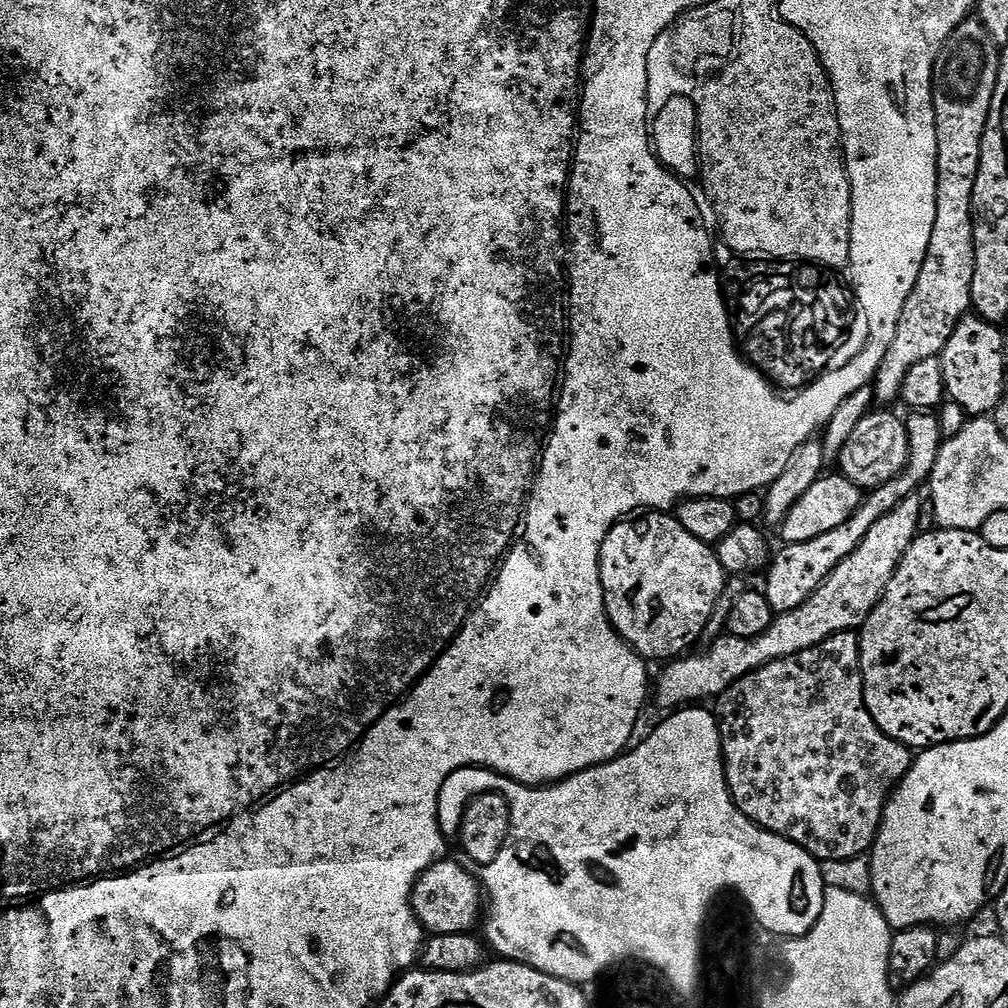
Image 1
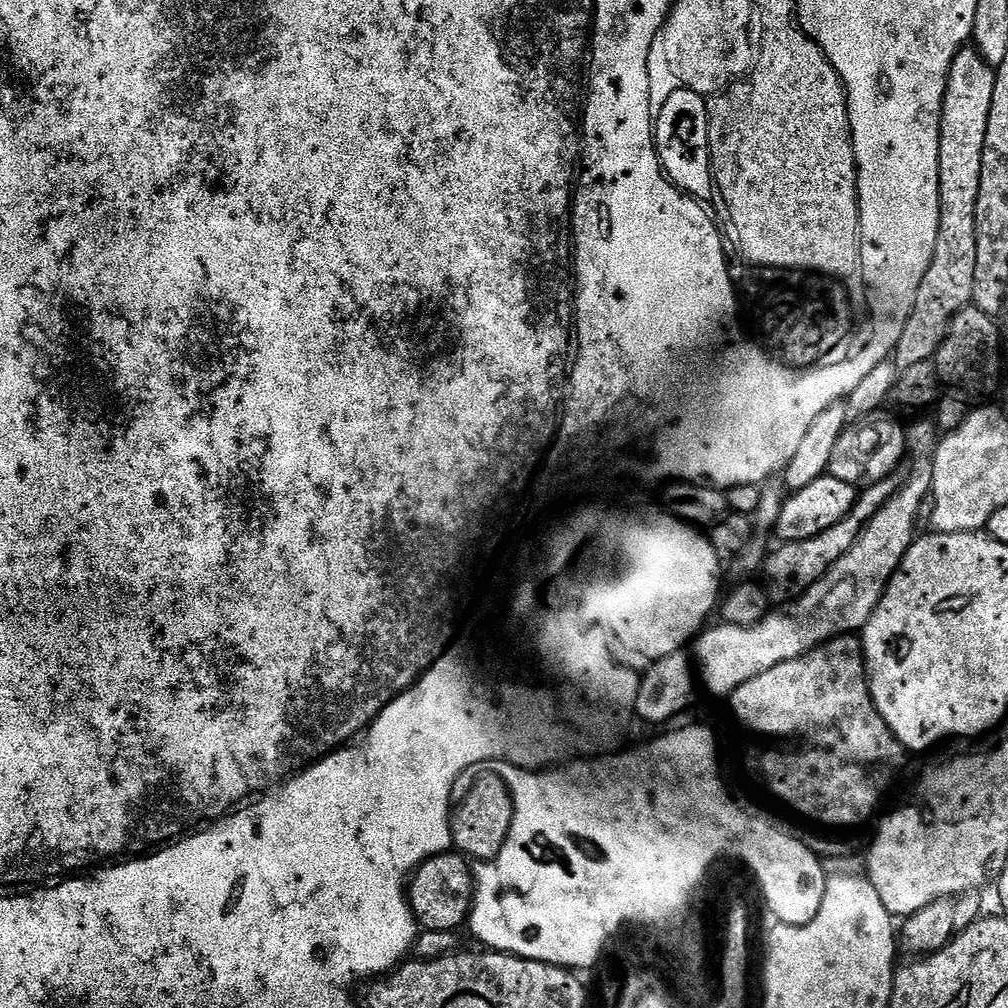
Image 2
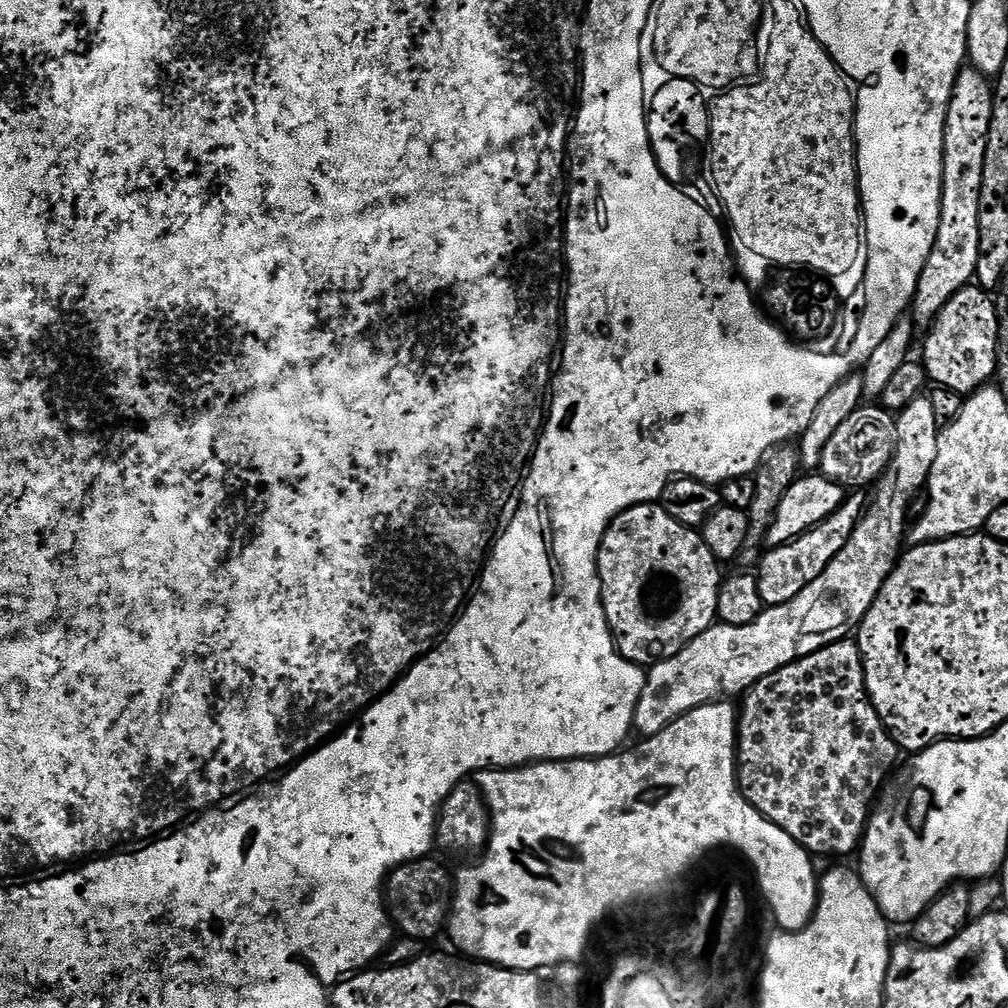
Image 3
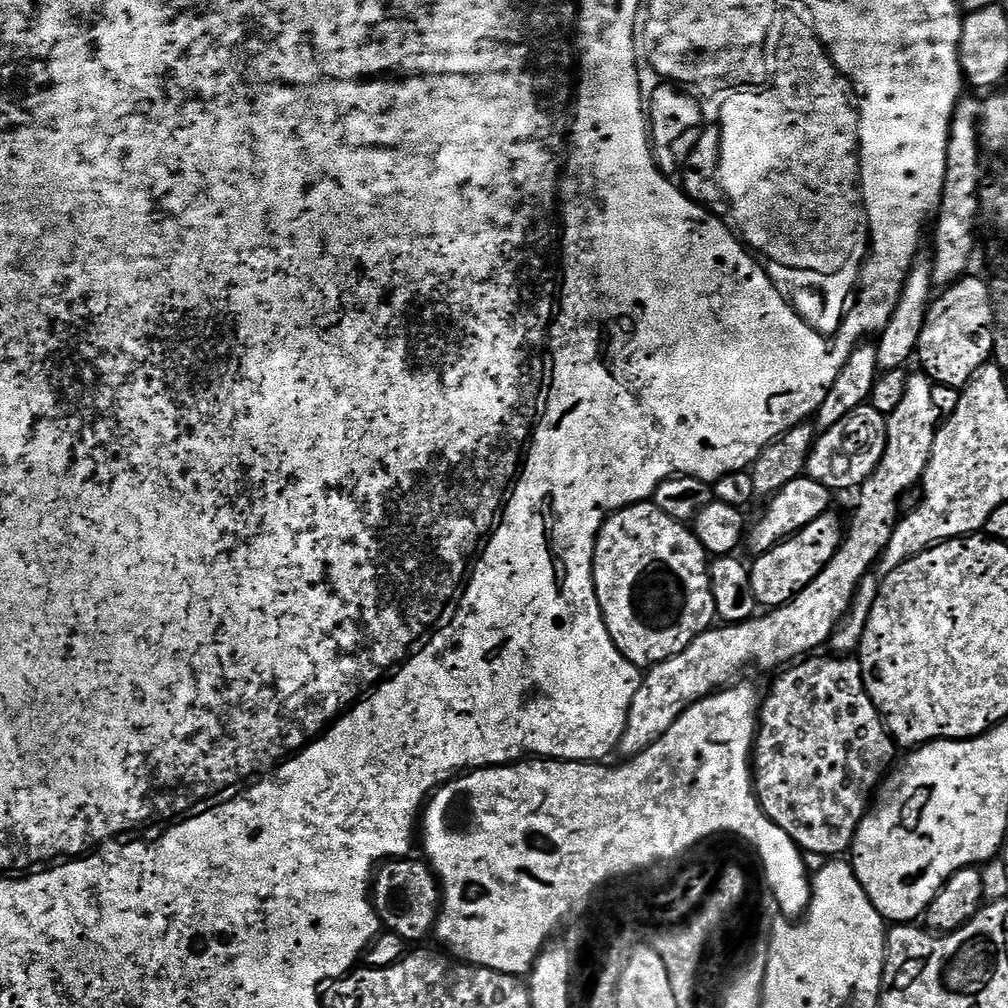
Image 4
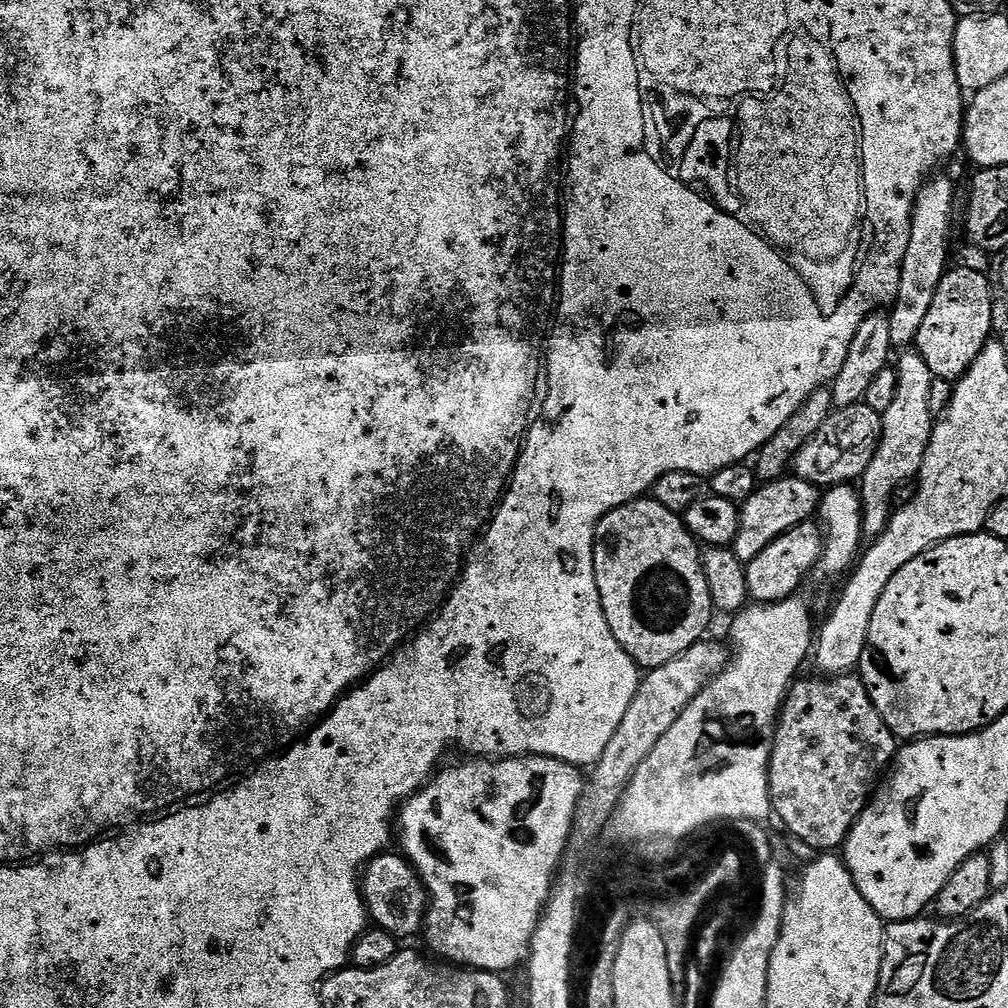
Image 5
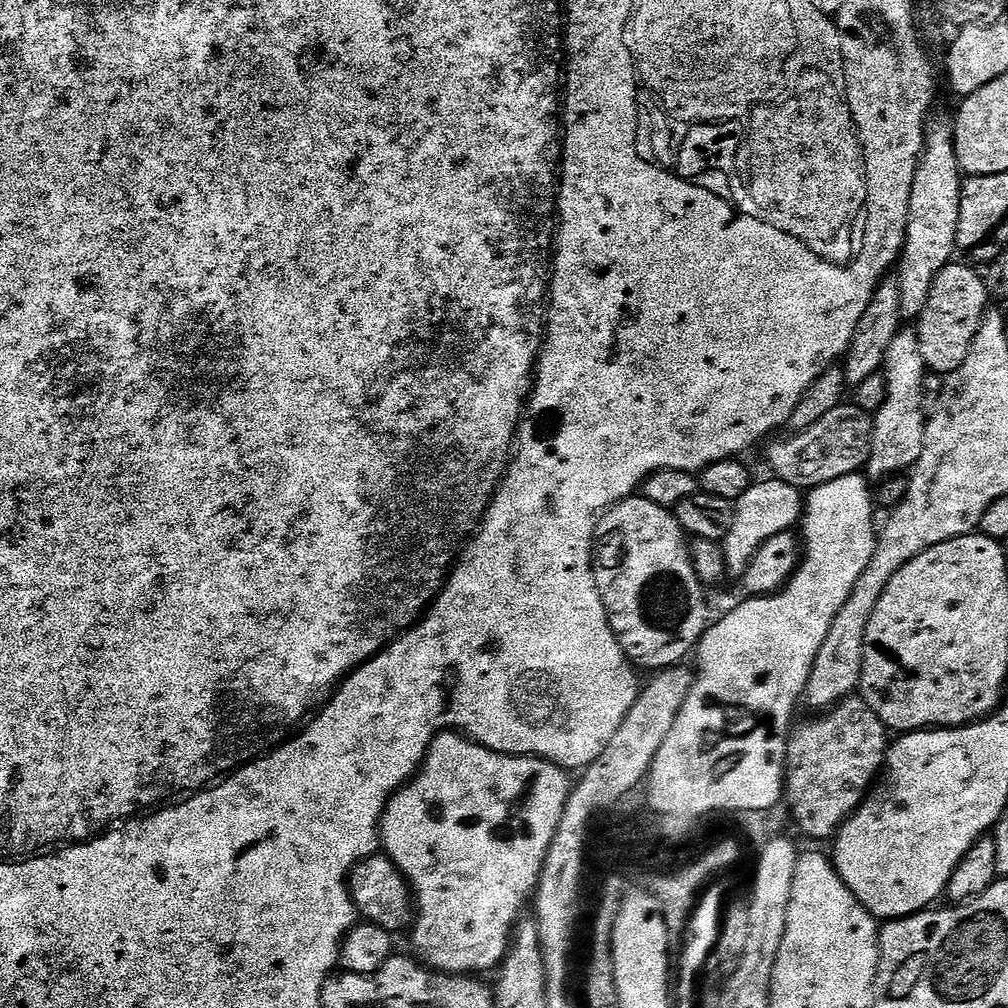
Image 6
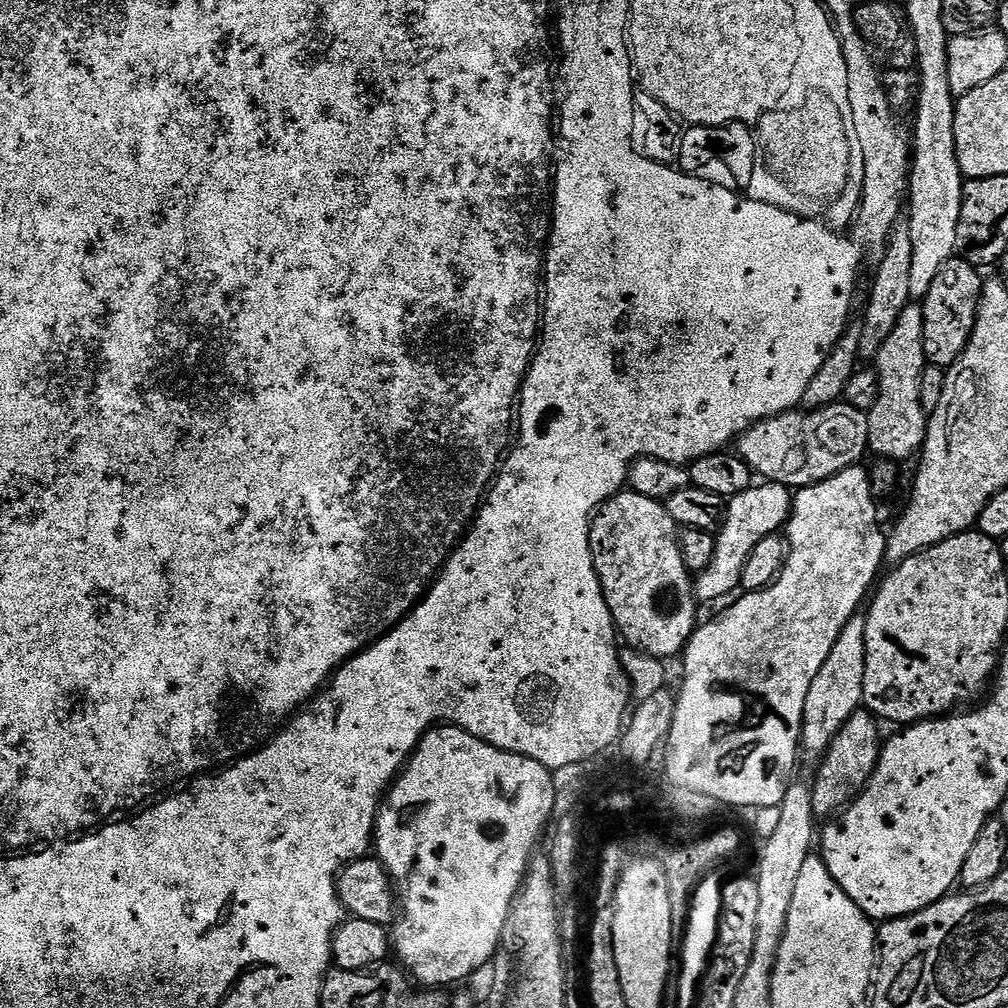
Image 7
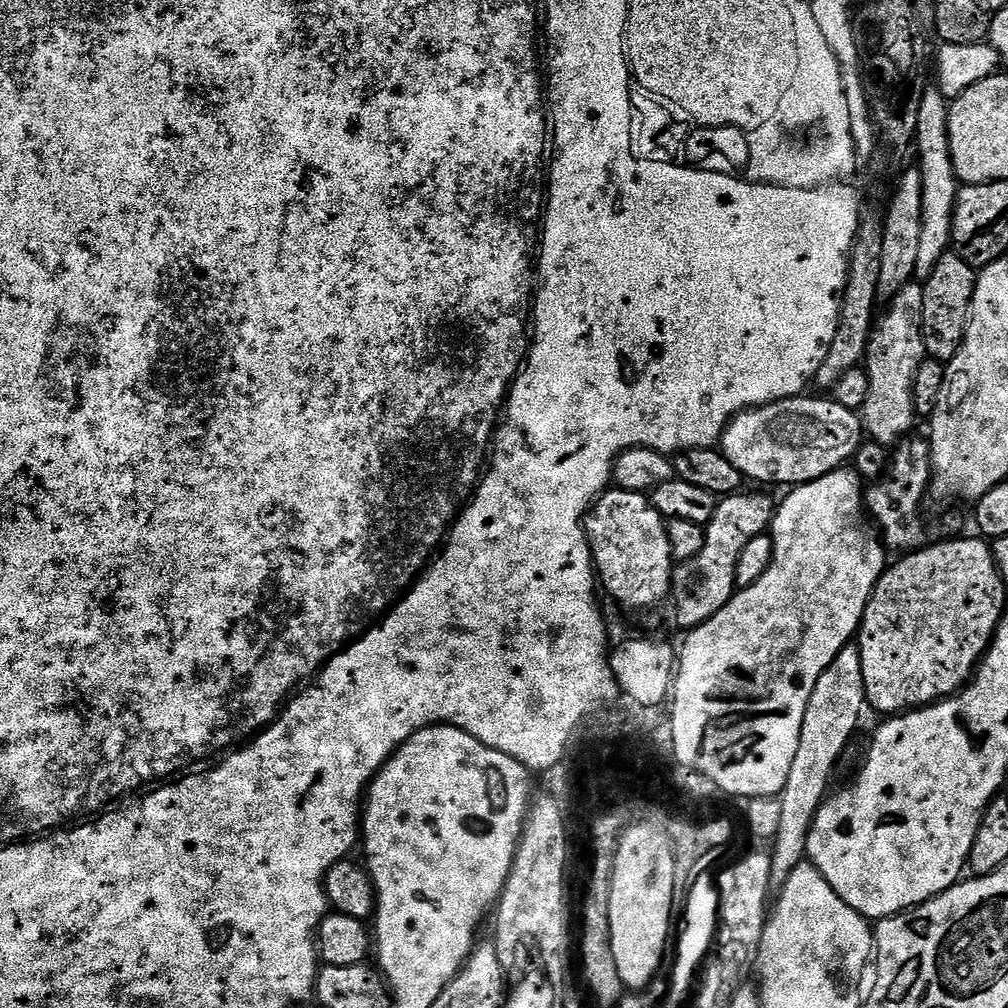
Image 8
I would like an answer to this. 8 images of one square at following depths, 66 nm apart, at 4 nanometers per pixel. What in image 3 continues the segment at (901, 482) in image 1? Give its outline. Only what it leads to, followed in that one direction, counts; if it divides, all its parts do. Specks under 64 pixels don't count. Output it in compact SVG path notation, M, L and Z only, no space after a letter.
M856 490L845 495L842 506L838 506L838 510L834 510L834 514L830 514L830 518L823 520L816 528L811 528L788 544L768 548L763 553L755 578L758 582L758 594L762 594L765 606L790 602L790 598L802 594L802 590L806 590L806 586L810 586L810 582L814 582L814 578L818 578L818 574L822 574L822 570L826 570L826 566L830 566L830 562L838 558L842 546L850 542L850 534L854 534L857 520L864 517L864 494L863 491Z

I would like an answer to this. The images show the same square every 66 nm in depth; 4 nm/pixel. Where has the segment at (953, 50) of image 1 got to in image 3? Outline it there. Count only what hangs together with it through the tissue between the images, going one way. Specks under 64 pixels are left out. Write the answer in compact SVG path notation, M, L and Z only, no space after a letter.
M971 66L961 68L949 100L944 134L944 189L938 222L938 238L930 258L918 278L910 316L915 327L927 330L954 294L973 283L979 254L979 204L982 190L983 159L991 130L994 84Z

